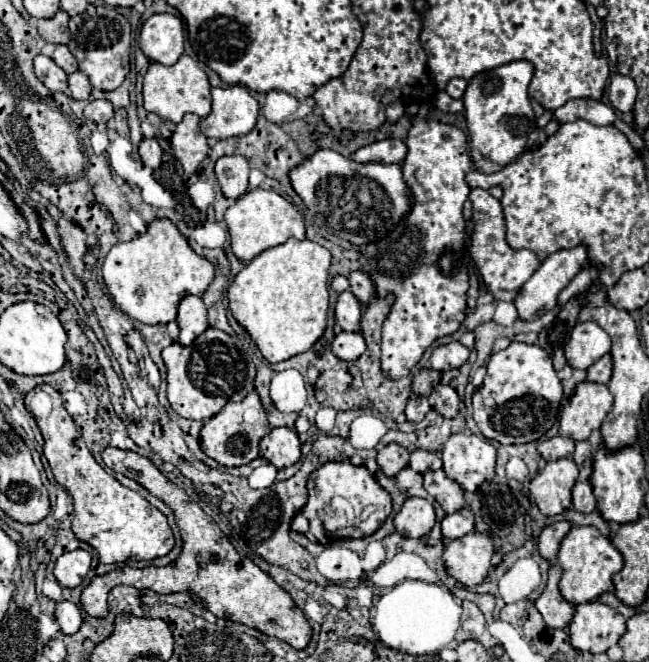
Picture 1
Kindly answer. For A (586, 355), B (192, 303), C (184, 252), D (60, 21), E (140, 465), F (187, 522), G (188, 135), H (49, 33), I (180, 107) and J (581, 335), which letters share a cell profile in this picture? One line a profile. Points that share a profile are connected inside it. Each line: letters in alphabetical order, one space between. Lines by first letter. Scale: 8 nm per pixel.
A J
B
C
D H
E F
G
I

